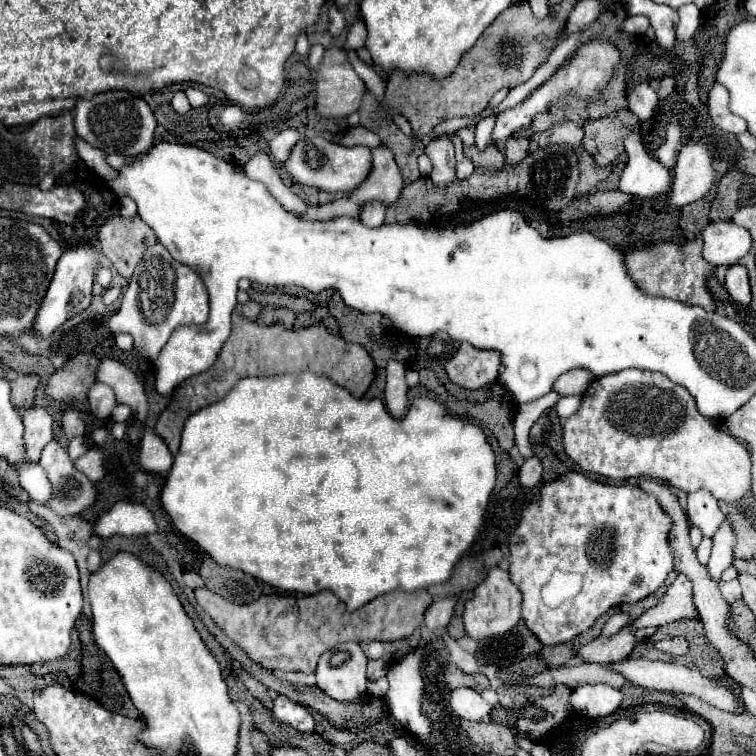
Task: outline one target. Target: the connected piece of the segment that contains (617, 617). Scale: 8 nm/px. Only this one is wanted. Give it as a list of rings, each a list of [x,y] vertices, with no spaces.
[[[613,613],[613,615],[609,617],[609,621],[605,623],[601,635],[613,635],[613,633],[619,633],[629,621],[631,621],[631,617],[629,617],[627,613]]]

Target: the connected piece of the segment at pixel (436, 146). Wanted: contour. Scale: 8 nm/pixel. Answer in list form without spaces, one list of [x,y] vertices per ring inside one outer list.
[[[439,137],[433,139],[427,147],[425,153],[431,157],[433,161],[433,171],[431,171],[431,181],[435,185],[447,185],[455,179],[455,153],[453,153],[453,145],[447,137]]]

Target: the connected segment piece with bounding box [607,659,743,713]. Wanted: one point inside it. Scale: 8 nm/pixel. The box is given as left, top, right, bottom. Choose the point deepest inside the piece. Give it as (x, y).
(659, 675)

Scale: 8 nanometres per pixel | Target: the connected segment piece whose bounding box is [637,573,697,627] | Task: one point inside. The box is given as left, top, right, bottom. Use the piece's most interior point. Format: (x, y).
(677, 603)

